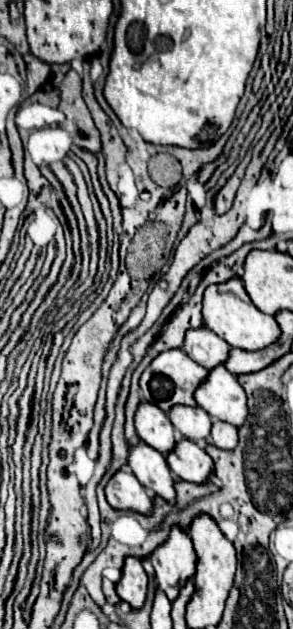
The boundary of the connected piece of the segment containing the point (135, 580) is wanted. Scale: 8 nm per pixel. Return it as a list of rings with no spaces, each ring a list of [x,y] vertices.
[[[132,556],[126,558],[122,580],[116,586],[116,592],[124,602],[128,602],[136,610],[144,606],[146,594],[148,594],[148,576],[138,558],[132,558]]]

